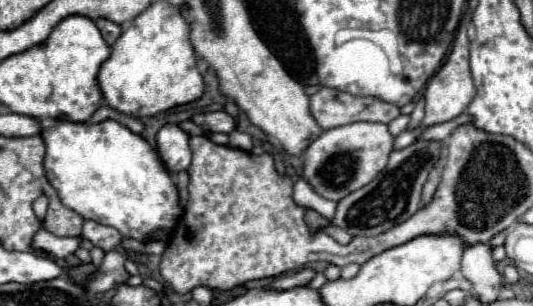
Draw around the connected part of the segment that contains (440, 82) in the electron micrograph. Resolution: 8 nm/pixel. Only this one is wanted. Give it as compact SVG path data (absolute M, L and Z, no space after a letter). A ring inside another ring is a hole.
M461 21L459 29L457 29L457 37L455 37L455 43L453 43L453 49L449 53L449 57L445 59L445 63L441 65L441 69L429 79L427 83L427 89L425 89L425 119L423 119L423 125L415 131L403 131L401 135L395 137L393 141L393 149L405 149L409 147L417 135L429 127L429 125L435 125L435 123L443 123L443 121L449 121L457 115L461 115L471 99L475 97L475 85L471 81L471 71L469 71L469 39L467 39L467 33L465 33L465 27L467 27L467 21Z

